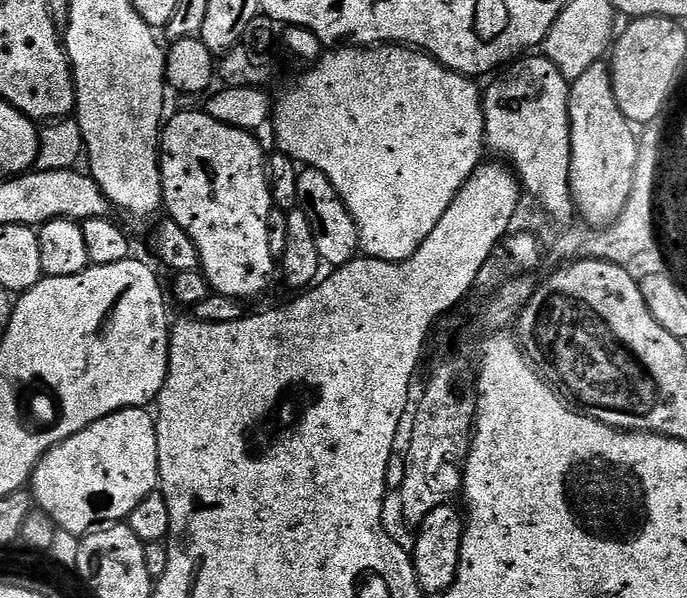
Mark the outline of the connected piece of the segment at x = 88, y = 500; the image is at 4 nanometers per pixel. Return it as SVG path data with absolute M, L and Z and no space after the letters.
M147 407L123 408L110 414L86 430L78 430L70 438L56 444L36 463L30 481L30 493L35 507L45 512L61 533L69 532L75 538L83 537L97 526L127 521L128 515L146 498L146 494L157 491L160 483L158 466L158 434L153 413Z

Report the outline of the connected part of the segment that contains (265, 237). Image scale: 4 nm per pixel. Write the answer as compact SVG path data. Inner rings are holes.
M207 111L180 112L171 120L172 117L163 125L160 142L160 177L162 178L162 186L164 187L164 208L170 219L178 222L178 226L182 226L182 230L186 230L186 234L190 234L190 238L200 255L199 271L203 272L204 277L208 279L209 289L217 296L229 296L241 302L249 302L248 300L262 295L267 290L268 283L272 280L272 272L274 276L278 268L277 257L270 254L268 216L274 211L274 205L272 203L272 195L270 194L270 186L268 185L266 152L260 149L260 144L256 141L257 137L253 133L243 132L234 126L226 126L222 122L210 118Z

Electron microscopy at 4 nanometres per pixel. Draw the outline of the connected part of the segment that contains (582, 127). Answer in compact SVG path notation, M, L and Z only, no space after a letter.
M601 62L590 66L568 89L570 98L570 190L577 213L596 226L612 225L630 198L638 159L638 132L614 98L612 69Z

